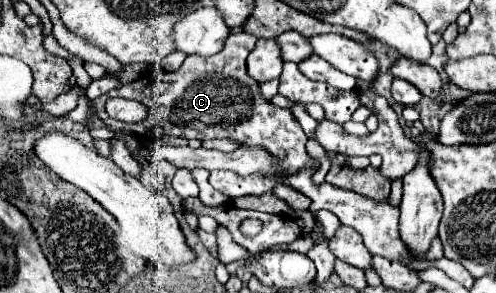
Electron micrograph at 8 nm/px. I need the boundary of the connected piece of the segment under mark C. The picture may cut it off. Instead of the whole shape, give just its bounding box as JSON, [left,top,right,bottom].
[92,33,318,199]

